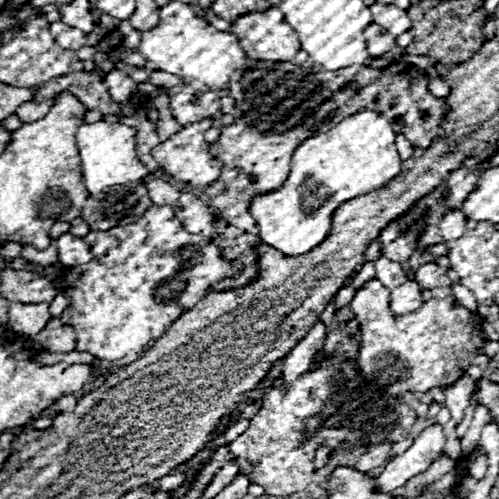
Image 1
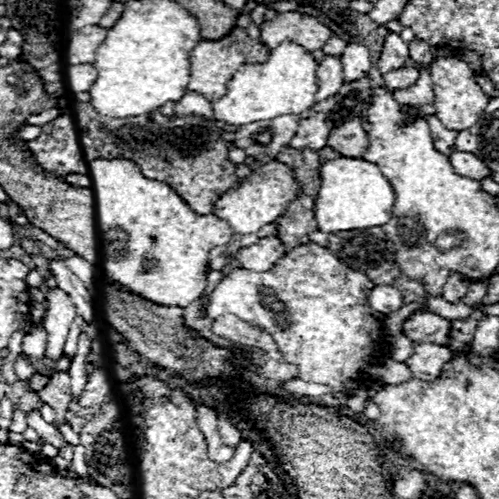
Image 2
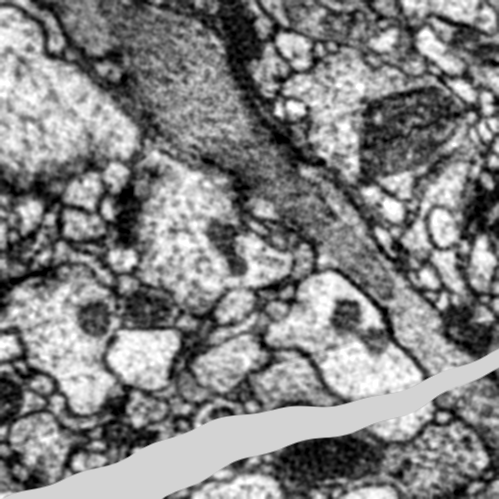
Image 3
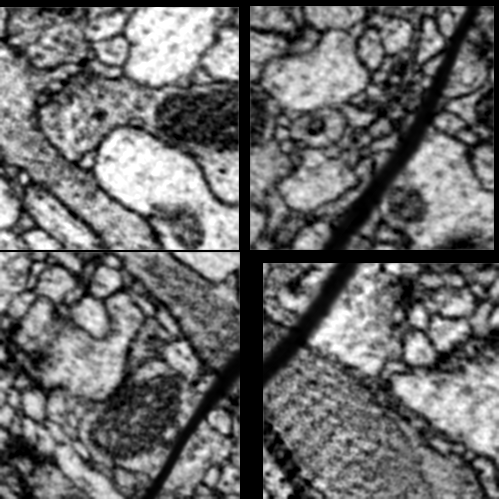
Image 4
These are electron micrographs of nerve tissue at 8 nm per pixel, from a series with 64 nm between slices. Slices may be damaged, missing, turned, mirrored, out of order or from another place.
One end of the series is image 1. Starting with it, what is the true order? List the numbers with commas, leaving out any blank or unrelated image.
1, 4, 3, 2

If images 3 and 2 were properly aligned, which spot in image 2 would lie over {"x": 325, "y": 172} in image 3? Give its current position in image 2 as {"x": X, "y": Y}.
{"x": 181, "y": 396}

